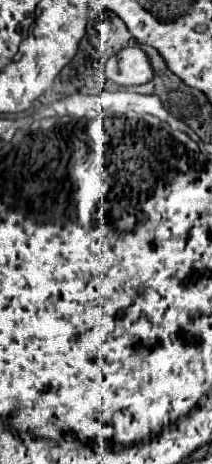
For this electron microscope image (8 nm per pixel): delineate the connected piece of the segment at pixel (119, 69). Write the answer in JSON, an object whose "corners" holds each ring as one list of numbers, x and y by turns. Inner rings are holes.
{"corners":[[126,47,106,61,104,75,122,87,140,85,152,79,152,63,140,47]]}

